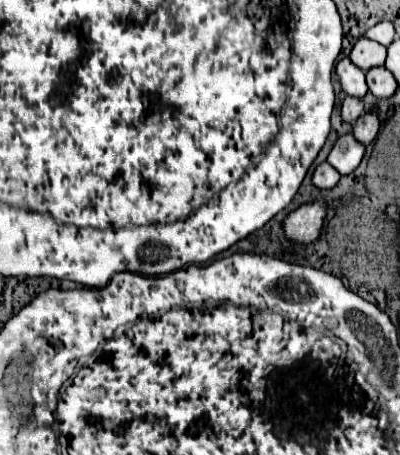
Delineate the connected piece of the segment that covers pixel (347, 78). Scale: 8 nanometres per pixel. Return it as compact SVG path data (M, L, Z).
M344 58L336 66L336 74L338 74L340 86L342 86L342 90L344 90L346 96L364 98L364 94L368 92L366 78L364 78L364 70L356 68L348 58Z

